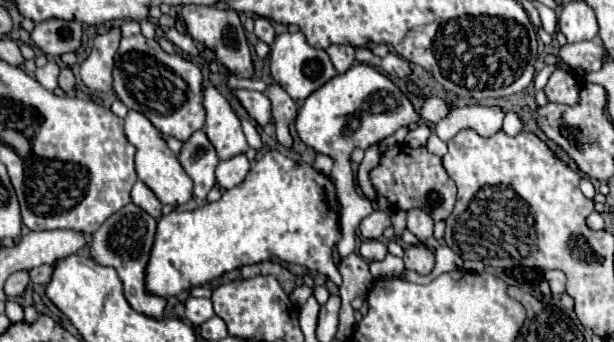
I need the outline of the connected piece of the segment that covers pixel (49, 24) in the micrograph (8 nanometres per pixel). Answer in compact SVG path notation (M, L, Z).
M46 20L34 26L30 40L48 56L78 52L82 46L82 24L66 20Z

